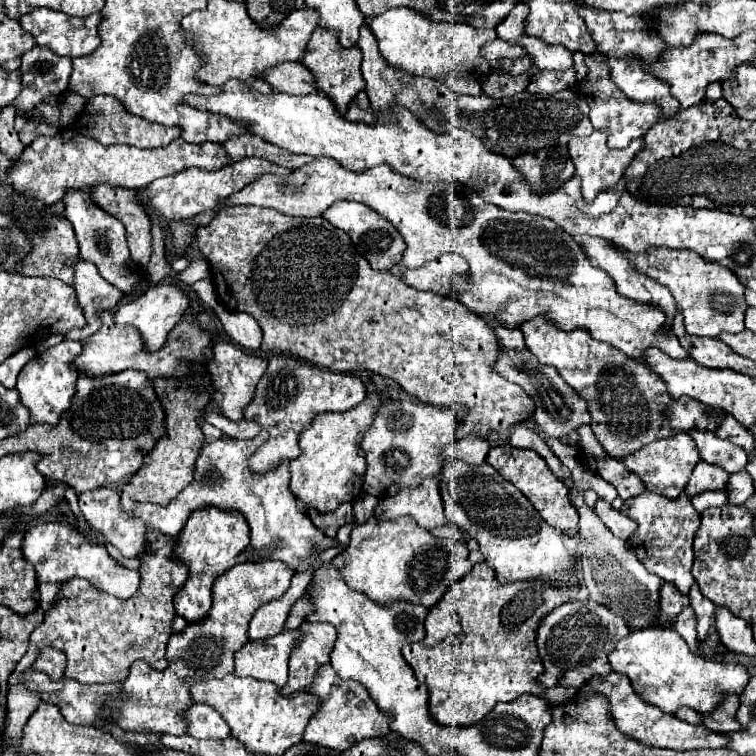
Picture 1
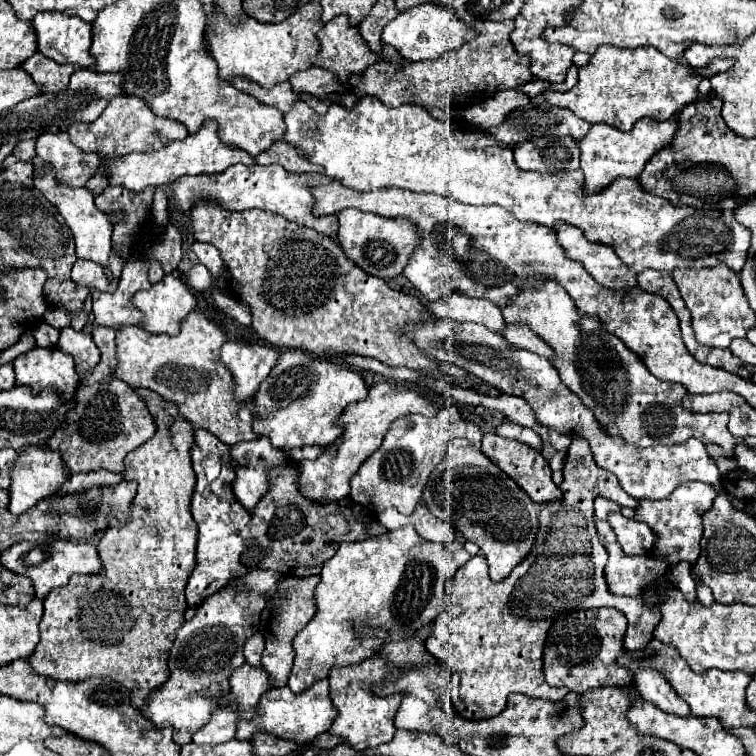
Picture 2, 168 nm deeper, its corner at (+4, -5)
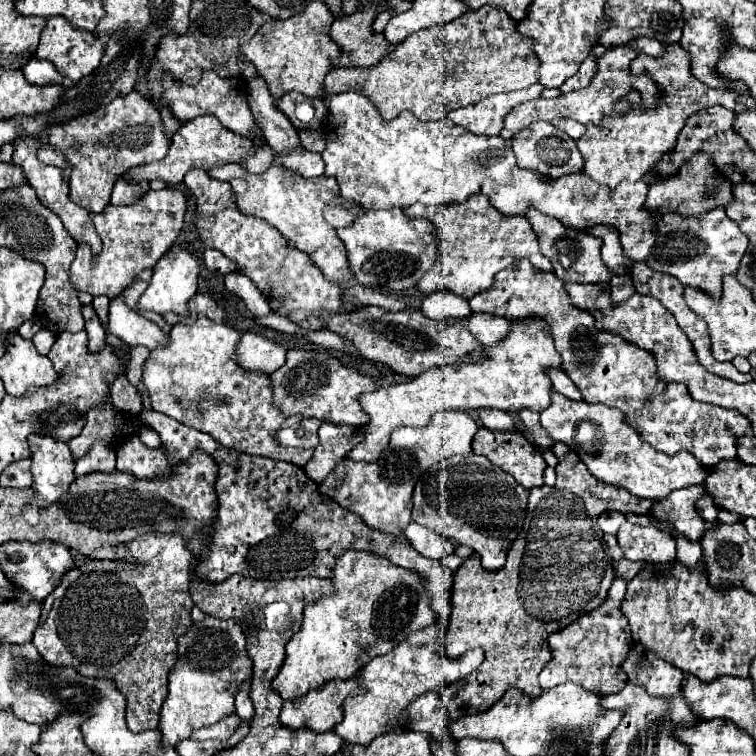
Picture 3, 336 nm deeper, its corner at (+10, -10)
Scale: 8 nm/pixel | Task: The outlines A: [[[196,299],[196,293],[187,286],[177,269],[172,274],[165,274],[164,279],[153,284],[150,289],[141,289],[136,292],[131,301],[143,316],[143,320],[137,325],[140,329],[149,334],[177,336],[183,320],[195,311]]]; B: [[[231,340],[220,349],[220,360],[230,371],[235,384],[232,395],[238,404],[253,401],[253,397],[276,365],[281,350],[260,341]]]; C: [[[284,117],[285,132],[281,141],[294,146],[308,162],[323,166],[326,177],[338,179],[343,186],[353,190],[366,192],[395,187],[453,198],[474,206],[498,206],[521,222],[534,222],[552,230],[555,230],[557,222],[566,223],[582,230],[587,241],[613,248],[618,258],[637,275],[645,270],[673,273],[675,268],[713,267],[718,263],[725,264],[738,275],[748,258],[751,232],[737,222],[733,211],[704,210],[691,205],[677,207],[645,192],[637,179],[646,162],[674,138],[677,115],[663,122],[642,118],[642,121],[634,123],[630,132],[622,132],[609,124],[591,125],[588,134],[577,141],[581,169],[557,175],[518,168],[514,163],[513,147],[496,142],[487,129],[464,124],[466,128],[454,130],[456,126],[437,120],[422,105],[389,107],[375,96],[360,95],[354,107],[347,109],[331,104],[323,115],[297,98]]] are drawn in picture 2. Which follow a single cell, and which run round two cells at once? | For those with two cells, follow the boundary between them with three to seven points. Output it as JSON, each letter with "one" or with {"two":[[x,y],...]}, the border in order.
{"A":"one","B":"one","C":{"two":[[581,169],[582,186],[586,194],[603,189],[619,176],[636,178]]}}

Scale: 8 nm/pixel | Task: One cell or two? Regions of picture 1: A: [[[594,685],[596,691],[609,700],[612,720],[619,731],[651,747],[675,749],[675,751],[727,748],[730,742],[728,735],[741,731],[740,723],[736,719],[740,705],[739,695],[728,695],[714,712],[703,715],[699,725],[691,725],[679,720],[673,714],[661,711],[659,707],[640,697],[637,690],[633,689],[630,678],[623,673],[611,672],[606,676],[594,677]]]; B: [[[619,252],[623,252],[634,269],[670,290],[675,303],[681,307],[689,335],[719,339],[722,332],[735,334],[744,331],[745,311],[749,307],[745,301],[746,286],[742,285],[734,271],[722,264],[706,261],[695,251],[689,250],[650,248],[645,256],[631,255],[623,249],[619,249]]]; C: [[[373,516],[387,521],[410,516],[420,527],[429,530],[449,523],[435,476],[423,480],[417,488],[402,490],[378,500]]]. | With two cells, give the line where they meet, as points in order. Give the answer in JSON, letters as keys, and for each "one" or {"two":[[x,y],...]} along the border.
{"A":{"two":[[701,723],[712,730],[723,732],[727,735]]},"B":"one","C":"one"}

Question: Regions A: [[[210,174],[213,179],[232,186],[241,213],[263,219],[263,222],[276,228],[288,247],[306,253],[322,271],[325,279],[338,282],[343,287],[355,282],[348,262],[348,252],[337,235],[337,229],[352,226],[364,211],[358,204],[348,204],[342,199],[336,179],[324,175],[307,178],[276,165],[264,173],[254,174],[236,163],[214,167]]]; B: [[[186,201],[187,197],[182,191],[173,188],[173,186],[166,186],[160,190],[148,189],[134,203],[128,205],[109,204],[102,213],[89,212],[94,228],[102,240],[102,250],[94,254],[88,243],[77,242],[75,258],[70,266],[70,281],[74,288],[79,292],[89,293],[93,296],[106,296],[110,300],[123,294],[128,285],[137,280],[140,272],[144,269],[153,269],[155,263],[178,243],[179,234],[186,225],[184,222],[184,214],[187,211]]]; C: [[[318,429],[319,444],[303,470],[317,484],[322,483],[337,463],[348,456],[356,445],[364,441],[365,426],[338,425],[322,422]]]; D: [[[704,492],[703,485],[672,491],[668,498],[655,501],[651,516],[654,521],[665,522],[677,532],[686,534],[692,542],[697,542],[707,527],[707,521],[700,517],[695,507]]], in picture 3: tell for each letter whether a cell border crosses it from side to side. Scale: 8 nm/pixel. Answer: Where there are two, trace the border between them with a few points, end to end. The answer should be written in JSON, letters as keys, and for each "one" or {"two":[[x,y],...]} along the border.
{"A":"one","B":"one","C":"one","D":"one"}

